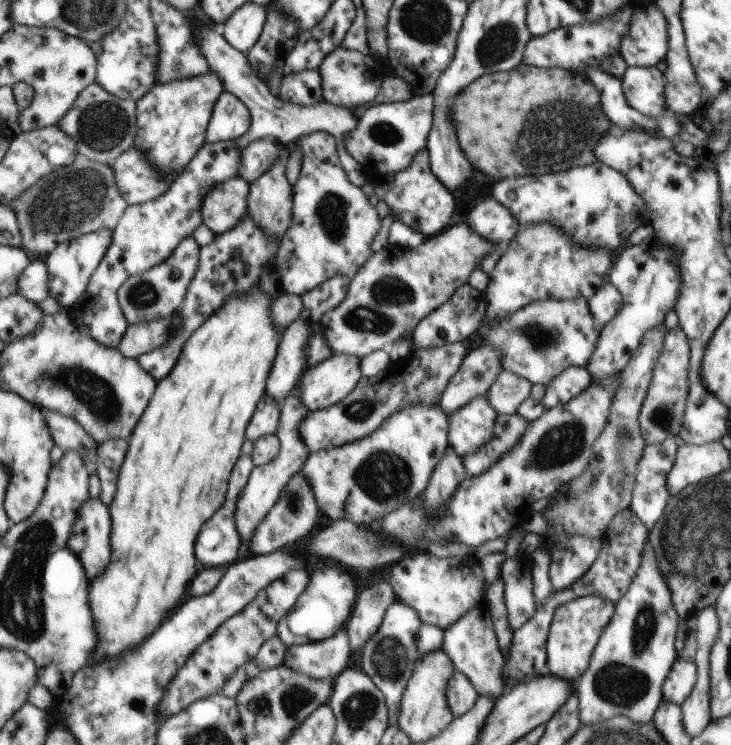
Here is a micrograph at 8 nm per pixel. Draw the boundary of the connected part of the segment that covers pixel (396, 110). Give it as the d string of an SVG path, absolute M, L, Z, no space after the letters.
M415 96L406 102L374 104L358 119L358 126L352 130L344 146L348 154L358 161L362 168L374 167L381 177L394 175L406 170L414 156L427 146L428 136L432 129L432 112L434 96Z

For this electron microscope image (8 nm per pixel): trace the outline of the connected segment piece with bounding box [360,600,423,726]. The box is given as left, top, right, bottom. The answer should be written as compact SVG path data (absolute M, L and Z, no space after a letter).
M395 600L386 610L378 632L360 650L362 671L374 682L374 685L384 696L384 702L388 708L388 726L398 726L404 690L423 657L423 653L416 648L415 640L421 624L418 614L412 608L402 604L400 600Z

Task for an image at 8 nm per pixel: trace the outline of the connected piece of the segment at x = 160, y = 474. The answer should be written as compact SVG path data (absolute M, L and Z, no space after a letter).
M256 292L252 296L242 296L242 298L230 298L224 308L220 312L216 312L210 320L206 320L206 324L202 324L186 342L178 364L174 366L174 370L170 372L170 376L166 380L158 382L155 387L154 395L144 412L144 416L138 420L138 424L130 436L129 448L126 454L126 460L122 464L117 480L118 490L114 496L114 502L110 504L110 516L112 516L112 564L108 564L106 572L102 576L98 576L96 580L92 580L92 616L94 616L94 624L96 624L96 632L100 636L92 660L96 664L100 664L100 660L108 660L108 656L118 656L120 652L134 648L136 644L140 644L146 636L150 636L152 632L156 632L156 628L160 628L162 620L176 608L176 604L180 604L186 596L186 586L190 584L190 580L196 576L198 572L198 560L194 558L194 538L198 536L202 524L224 504L224 496L228 490L228 478L230 472L240 456L240 446L244 442L244 430L256 410L258 400L264 394L264 386L266 386L266 378L276 354L276 346L278 346L278 334L272 328L270 322L270 298L262 292Z

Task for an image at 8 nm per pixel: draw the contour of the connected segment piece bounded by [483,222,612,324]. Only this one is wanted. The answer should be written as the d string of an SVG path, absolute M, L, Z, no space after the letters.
M552 222L520 225L516 230L516 236L512 238L512 243L500 256L496 268L489 275L489 284L484 292L487 310L483 320L486 324L490 320L502 320L520 311L526 304L546 298L552 300L584 298L588 301L606 282L610 268L612 268L610 254L604 254L602 250L588 252L570 244L568 234L556 230Z

